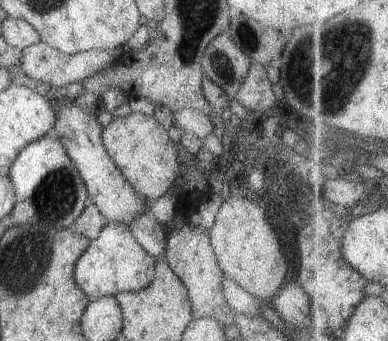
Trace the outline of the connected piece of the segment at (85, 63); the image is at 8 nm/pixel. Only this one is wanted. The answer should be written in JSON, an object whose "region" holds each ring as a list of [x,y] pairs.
{"region":[[[40,42],[21,50],[22,57],[19,68],[30,79],[38,83],[48,84],[55,94],[59,94],[66,85],[82,82],[85,78],[101,72],[107,64],[114,64],[116,59],[110,51],[110,49],[90,50],[74,55],[66,55]]]}

